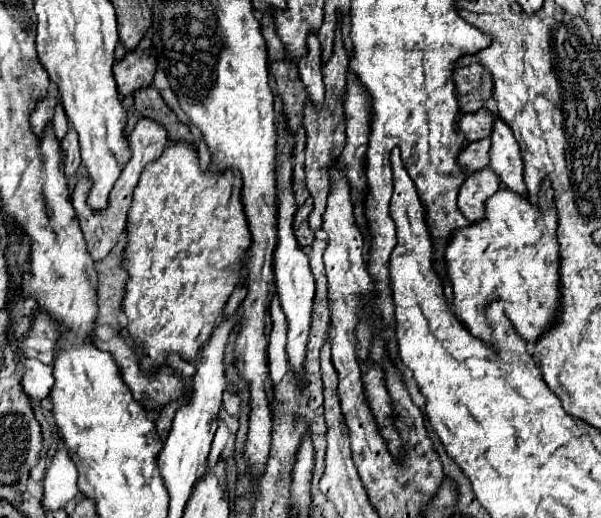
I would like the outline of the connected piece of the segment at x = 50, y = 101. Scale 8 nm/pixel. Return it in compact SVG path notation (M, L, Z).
M48 95L48 99L44 99L42 103L38 103L38 107L32 111L30 115L30 123L32 123L32 129L34 133L42 133L46 123L50 121L50 115L54 115L54 99L56 95Z

